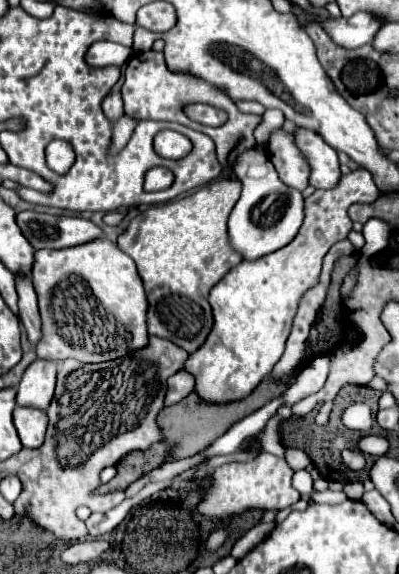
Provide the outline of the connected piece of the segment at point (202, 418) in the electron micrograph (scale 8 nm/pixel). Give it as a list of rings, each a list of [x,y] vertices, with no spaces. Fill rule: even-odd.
[[[293,376],[285,378],[283,384],[271,384],[269,380],[263,380],[247,398],[239,400],[239,402],[231,402],[231,404],[223,404],[223,406],[209,406],[203,404],[197,394],[189,394],[187,398],[183,398],[181,402],[163,408],[159,412],[159,428],[163,432],[163,440],[153,444],[145,454],[147,456],[125,456],[119,464],[117,464],[117,476],[107,484],[107,490],[125,490],[131,482],[135,482],[137,478],[141,478],[145,472],[165,464],[165,462],[175,462],[175,460],[183,460],[189,456],[195,456],[199,452],[203,452],[209,444],[213,444],[219,436],[223,436],[235,422],[239,422],[241,418],[249,416],[251,412],[259,410],[261,406],[265,406],[269,400],[277,398],[289,384],[293,382]]]

